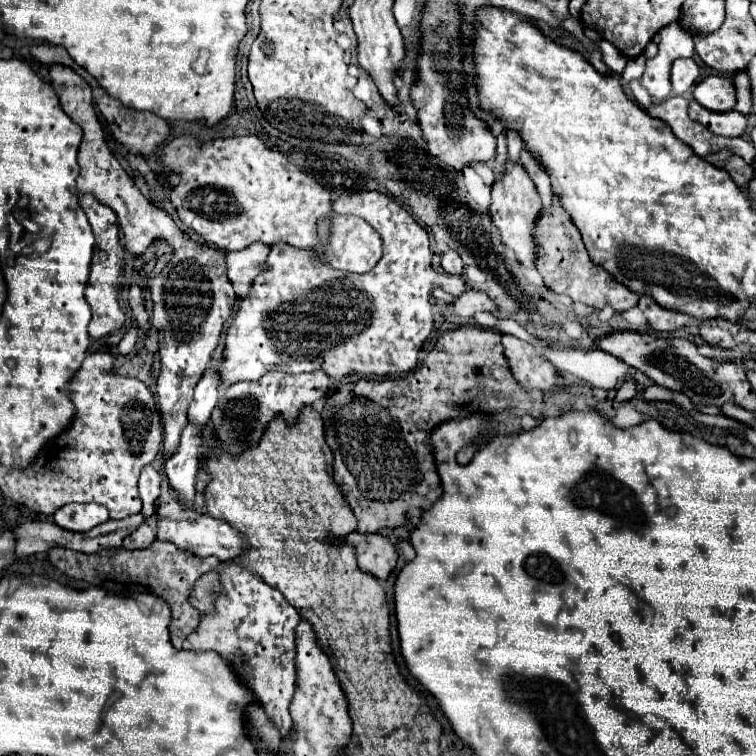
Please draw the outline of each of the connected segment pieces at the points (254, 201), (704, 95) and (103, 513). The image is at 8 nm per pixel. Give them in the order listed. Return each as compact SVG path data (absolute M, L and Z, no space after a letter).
M193 136L173 138L161 152L163 164L181 176L179 186L171 192L171 202L177 208L177 216L195 230L209 244L219 246L225 252L243 250L253 242L273 246L277 242L291 244L295 248L311 248L317 242L315 222L331 212L329 192L311 176L295 168L281 152L269 150L257 136L217 138L201 144Z
M707 76L699 84L695 84L693 98L713 112L727 112L735 108L735 86L729 78L723 76Z
M67 504L53 514L53 522L71 532L87 532L105 520L109 520L109 512L99 504Z

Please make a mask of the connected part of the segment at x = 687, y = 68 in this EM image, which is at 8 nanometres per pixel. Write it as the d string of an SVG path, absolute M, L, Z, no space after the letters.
M677 58L671 66L673 94L685 94L697 80L699 68L693 58Z

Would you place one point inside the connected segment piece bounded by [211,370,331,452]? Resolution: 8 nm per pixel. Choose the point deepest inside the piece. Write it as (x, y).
(244, 408)

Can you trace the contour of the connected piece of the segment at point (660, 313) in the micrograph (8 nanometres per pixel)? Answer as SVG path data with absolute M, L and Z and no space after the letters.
M643 294L639 300L639 310L645 314L645 318L649 320L651 328L661 330L661 332L671 332L677 328L683 328L689 320L689 316L681 314L681 312L673 312L673 310L665 310L661 308L651 296Z

